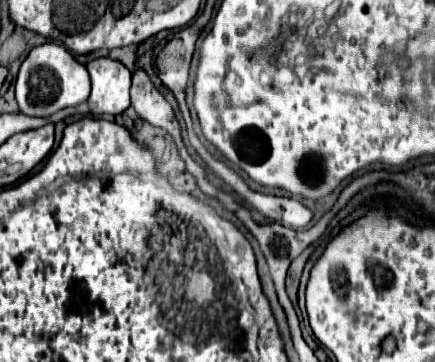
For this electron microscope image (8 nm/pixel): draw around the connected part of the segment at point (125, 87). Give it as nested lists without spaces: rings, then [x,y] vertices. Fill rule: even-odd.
[[[96,58],[88,62],[92,78],[92,92],[82,106],[76,106],[78,114],[122,114],[130,106],[130,80],[132,72],[118,60]]]

